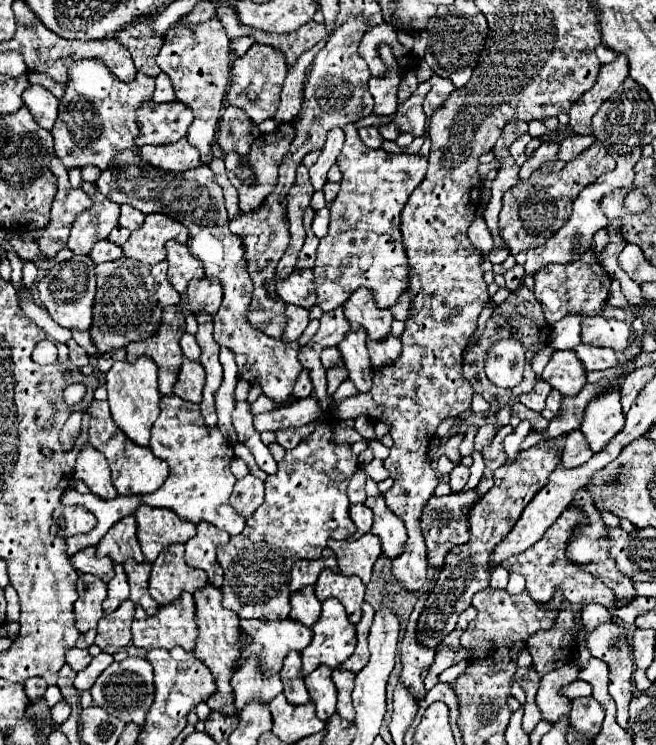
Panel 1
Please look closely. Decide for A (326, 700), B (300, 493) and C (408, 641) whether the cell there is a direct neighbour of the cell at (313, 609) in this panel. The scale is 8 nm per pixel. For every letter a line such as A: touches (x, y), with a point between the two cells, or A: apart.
A: apart
B: touches (290, 604)
C: apart

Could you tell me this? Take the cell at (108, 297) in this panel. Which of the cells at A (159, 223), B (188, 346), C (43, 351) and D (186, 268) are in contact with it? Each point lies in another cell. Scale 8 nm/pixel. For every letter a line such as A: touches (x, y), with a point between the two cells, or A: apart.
A: touches (142, 261)
B: apart
C: apart
D: touches (169, 282)

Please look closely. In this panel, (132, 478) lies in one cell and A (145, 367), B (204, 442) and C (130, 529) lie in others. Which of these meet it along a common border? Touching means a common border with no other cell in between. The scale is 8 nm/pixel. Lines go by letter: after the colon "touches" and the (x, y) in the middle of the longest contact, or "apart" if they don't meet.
A: touches (120, 428)
B: touches (161, 484)
C: apart

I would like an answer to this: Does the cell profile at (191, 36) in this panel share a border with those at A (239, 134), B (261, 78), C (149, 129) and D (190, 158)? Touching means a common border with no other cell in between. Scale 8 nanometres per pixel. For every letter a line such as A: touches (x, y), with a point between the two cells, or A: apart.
A: touches (219, 121)
B: touches (229, 82)
C: touches (190, 110)
D: touches (195, 147)

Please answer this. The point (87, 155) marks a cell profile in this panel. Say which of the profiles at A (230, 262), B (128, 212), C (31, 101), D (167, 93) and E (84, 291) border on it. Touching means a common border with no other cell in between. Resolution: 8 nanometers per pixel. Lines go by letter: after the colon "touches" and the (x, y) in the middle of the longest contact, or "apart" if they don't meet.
A: touches (117, 154)
B: apart
C: touches (56, 115)
D: touches (154, 89)
E: apart

